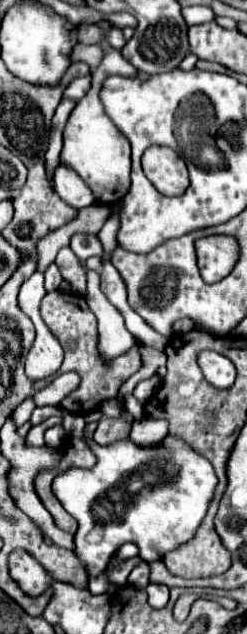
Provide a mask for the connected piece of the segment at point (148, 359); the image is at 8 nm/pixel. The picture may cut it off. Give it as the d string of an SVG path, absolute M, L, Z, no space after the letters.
M141 346L141 356L145 358L145 360L143 360L143 366L145 366L145 368L141 368L139 372L135 372L135 374L133 374L133 376L131 376L131 378L121 386L119 396L117 396L117 400L119 400L119 402L125 402L125 396L127 396L127 394L131 394L131 392L133 392L133 388L135 388L141 380L151 378L151 376L157 372L157 368L165 366L165 362L167 362L165 352L155 350L155 348L149 348L149 346Z

